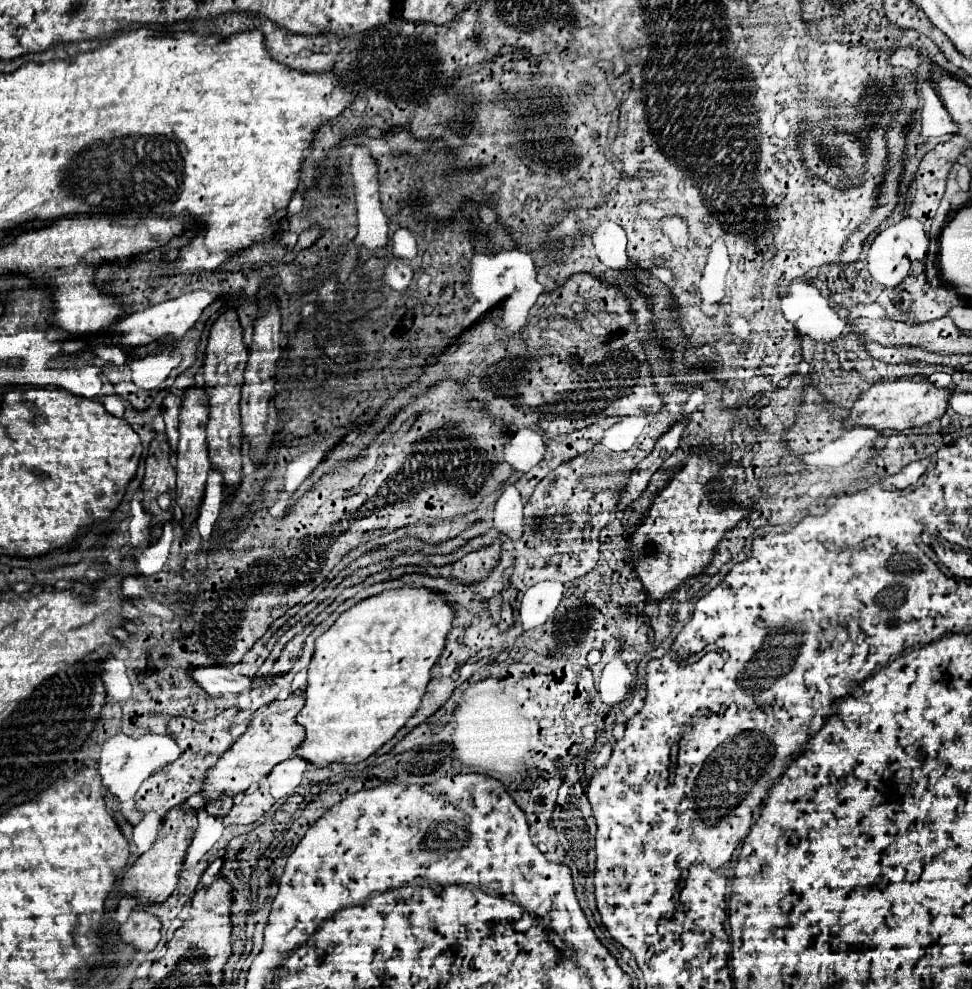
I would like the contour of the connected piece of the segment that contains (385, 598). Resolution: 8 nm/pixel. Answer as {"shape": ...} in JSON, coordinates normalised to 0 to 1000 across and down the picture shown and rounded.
{"shape":[[[422,593],[399,597],[356,617],[331,643],[325,645],[325,655],[317,671],[317,692],[313,698],[315,712],[305,724],[305,730],[315,738],[315,746],[311,754],[302,758],[302,764],[327,777],[344,770],[368,772],[383,764],[395,750],[405,746],[418,728],[424,726],[438,700],[442,677],[457,657],[465,625],[467,615],[457,609],[455,601]]]}

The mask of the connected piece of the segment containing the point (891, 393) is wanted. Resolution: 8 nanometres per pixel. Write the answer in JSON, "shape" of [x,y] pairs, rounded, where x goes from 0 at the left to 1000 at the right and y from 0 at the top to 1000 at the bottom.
{"shape":[[[936,382],[905,386],[905,388],[899,388],[889,398],[885,398],[885,402],[874,413],[874,419],[868,423],[868,433],[893,431],[893,433],[899,433],[901,437],[909,437],[909,435],[926,437],[938,431],[951,431],[971,419],[977,398],[979,394],[963,392],[959,386],[951,382],[944,386]]]}

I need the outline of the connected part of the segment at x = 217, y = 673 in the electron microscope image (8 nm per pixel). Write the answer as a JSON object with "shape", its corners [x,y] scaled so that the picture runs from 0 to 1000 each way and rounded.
{"shape":[[[228,673],[202,675],[200,679],[195,679],[195,686],[204,694],[208,694],[214,702],[222,702],[222,704],[243,704],[253,696],[257,696],[261,690],[253,684],[241,684],[235,675]]]}

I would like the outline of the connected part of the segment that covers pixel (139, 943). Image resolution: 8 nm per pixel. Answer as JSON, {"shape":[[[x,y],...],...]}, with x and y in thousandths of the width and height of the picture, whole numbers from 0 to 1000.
{"shape":[[[150,920],[134,922],[132,930],[121,938],[126,952],[144,963],[154,963],[165,950],[165,932]]]}

